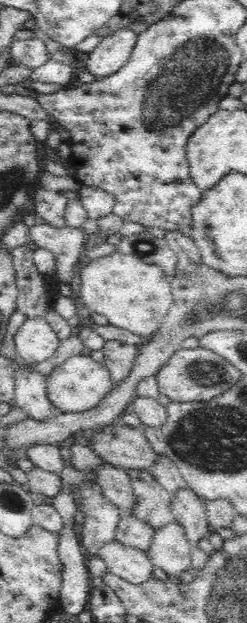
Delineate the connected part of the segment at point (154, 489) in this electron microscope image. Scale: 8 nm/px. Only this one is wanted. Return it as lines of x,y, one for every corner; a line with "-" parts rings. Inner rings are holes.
128,469
127,477
135,490
135,509
130,515
141,518
157,529
173,522
171,507
172,495
149,473
147,469

